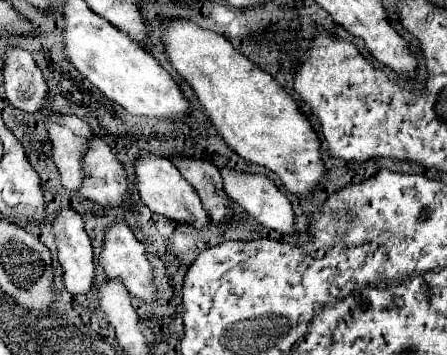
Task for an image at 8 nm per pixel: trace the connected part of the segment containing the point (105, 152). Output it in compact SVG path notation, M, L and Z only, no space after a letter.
M97 135L87 141L83 161L83 183L77 193L99 205L123 205L129 201L127 173L111 153L111 147Z

